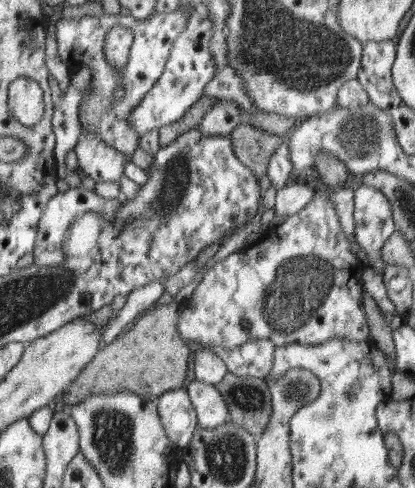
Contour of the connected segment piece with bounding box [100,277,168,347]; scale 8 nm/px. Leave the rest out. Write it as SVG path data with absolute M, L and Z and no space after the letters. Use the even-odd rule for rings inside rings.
M163 277L160 281L146 284L144 287L136 288L131 295L127 296L128 301L124 304L124 308L119 311L118 316L114 316L114 320L110 320L108 326L104 326L102 330L102 340L100 340L100 346L104 347L108 343L112 343L114 338L122 332L122 328L136 316L143 316L144 310L150 310L150 304L154 305L154 302L161 298L164 291L164 281L168 277Z

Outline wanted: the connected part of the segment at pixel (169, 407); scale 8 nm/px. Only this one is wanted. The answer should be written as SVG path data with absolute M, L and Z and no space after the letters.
M187 390L166 391L158 398L157 404L168 439L172 439L177 449L185 448L197 427L197 414Z

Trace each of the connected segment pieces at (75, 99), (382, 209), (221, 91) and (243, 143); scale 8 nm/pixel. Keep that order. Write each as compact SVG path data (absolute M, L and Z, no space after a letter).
M90 64L88 68L82 68L77 73L71 74L70 83L66 88L66 93L62 99L58 100L54 116L52 116L52 126L56 132L56 173L58 179L66 179L66 154L75 148L78 138L80 138L81 122L79 121L79 105L86 84L90 82Z
M364 184L354 187L353 201L355 240L363 259L383 276L387 265L381 260L380 252L395 226L390 203L380 189Z
M228 66L218 70L218 74L212 78L207 88L204 88L204 95L212 98L234 100L234 102L244 107L248 114L261 112L252 104L252 98L246 94L242 76L238 76L238 72Z
M241 123L232 129L228 136L232 140L232 148L238 159L247 164L248 168L253 168L256 176L263 179L266 177L270 157L273 156L276 147L287 141L287 136L267 134L265 131L256 136L252 125Z

